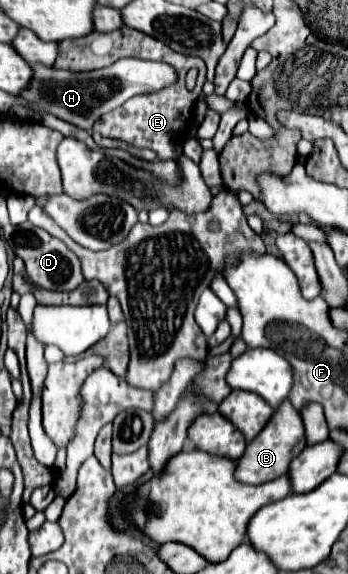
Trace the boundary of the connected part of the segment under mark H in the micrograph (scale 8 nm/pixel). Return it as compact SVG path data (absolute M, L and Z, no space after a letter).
M134 57L118 59L110 67L88 71L88 73L72 73L46 65L32 65L32 69L34 69L34 77L30 81L30 87L22 93L22 97L36 103L42 111L48 111L86 131L92 131L92 125L100 115L120 107L130 97L162 91L178 79L174 67L170 67L168 63L142 61Z

